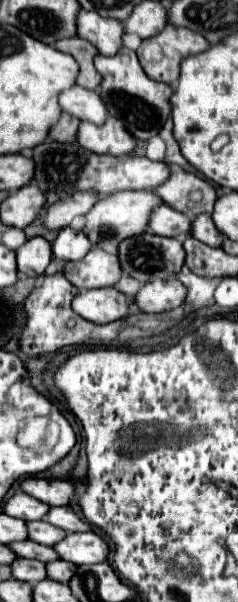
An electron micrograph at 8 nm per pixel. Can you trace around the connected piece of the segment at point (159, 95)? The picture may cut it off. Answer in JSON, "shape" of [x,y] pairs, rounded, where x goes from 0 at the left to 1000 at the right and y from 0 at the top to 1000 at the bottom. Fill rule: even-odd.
{"shape":[[[508,80],[483,93],[416,90],[399,96],[399,113],[433,126],[433,136],[416,143],[416,156],[441,166],[458,189],[517,199],[525,213],[576,233],[626,233],[626,229],[660,226],[668,216],[685,213],[685,206],[702,203],[702,196],[718,193],[718,169],[710,166],[727,159],[727,146],[710,140],[634,133],[601,120],[567,86],[542,80]],[[693,143],[702,143],[702,179],[693,179]]]}

